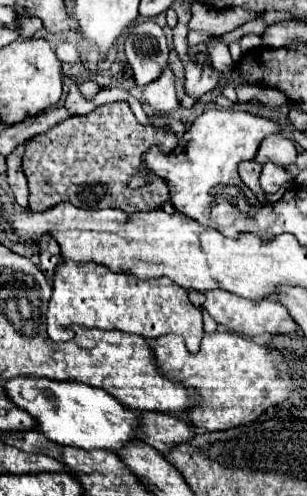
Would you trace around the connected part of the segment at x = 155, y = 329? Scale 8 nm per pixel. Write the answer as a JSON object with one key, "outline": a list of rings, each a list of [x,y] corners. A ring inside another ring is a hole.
{"outline":[[[59,261],[53,275],[53,297],[47,311],[47,333],[53,341],[69,341],[73,337],[71,325],[117,329],[123,333],[155,339],[165,333],[181,335],[191,353],[197,353],[203,339],[201,311],[193,307],[187,293],[171,279],[141,281],[127,273],[113,273],[97,263],[71,265]]]}

